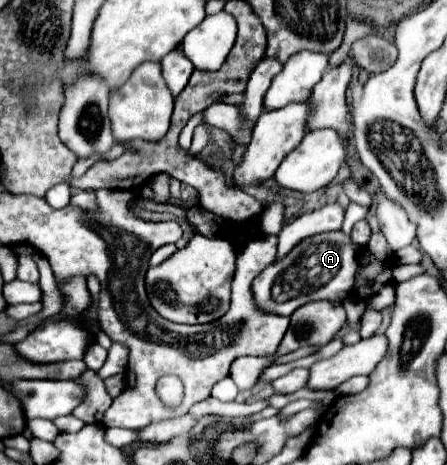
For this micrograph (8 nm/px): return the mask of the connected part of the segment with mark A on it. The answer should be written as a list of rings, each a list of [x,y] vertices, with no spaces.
[[[333,230],[309,236],[253,280],[255,302],[267,312],[279,312],[279,316],[291,316],[297,308],[315,300],[341,302],[351,294],[355,268],[357,252],[349,234]]]

